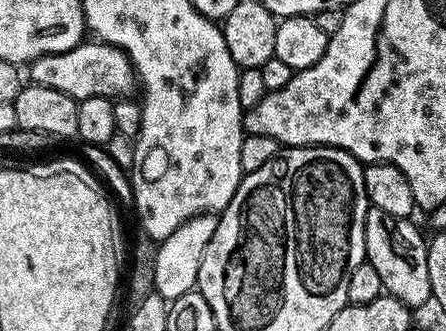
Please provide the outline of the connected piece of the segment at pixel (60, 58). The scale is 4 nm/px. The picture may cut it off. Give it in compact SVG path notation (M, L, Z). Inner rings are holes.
M83 41L64 53L52 53L34 60L28 67L29 82L60 89L60 93L68 93L79 101L92 97L129 96L130 90L136 87L134 66L130 64L130 58L111 43L93 42Z

